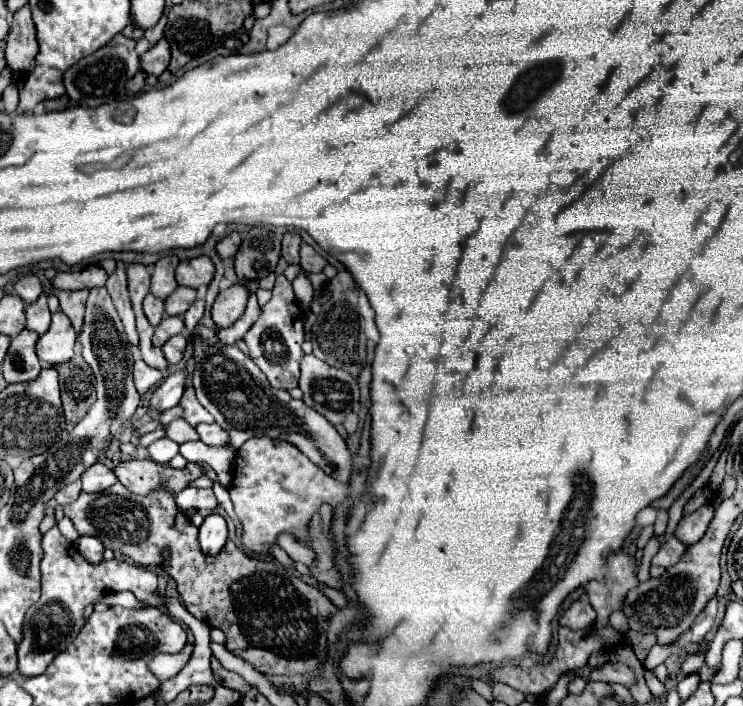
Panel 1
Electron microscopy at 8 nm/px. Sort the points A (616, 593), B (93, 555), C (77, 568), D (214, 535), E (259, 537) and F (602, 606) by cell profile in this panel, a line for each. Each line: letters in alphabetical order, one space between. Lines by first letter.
A F
B
C
D
E

